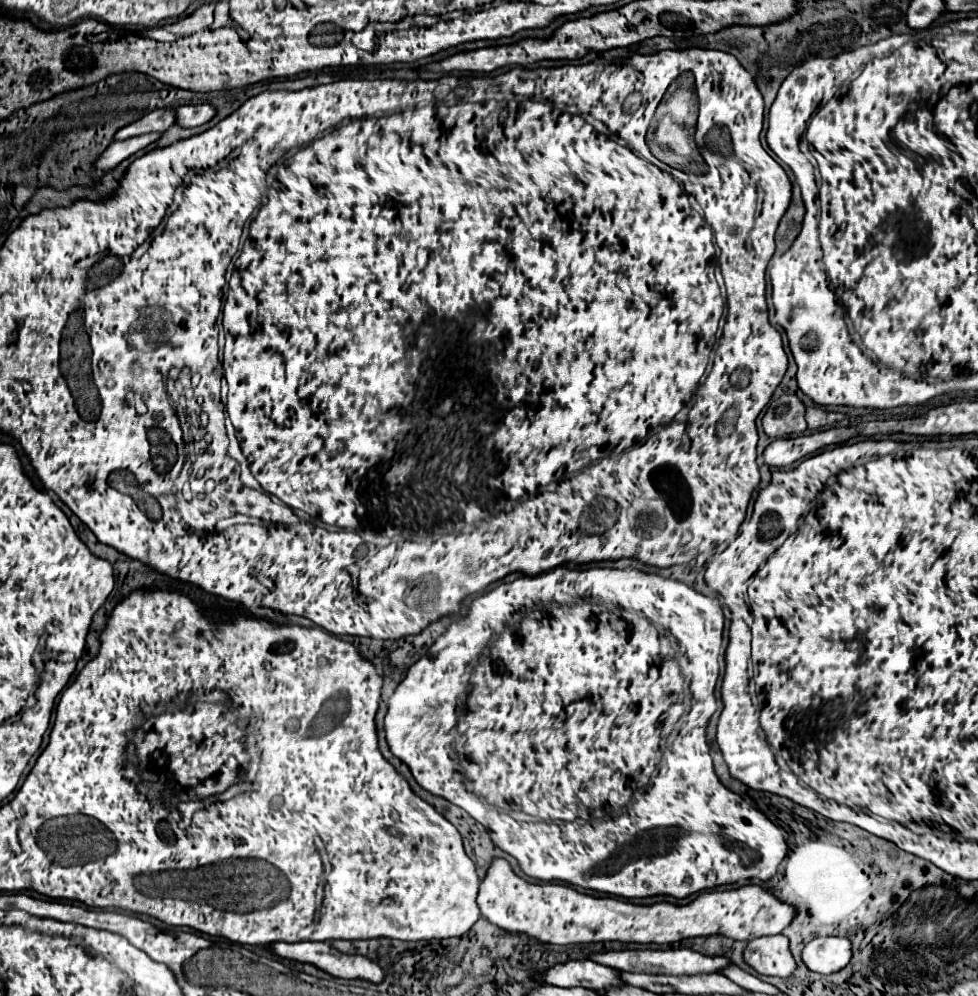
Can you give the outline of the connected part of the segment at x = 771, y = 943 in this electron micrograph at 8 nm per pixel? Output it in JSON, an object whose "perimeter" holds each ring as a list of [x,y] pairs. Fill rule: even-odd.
{"perimeter":[[[784,935],[752,939],[746,945],[742,957],[760,975],[790,977],[796,969],[796,961],[788,949],[788,939]]]}

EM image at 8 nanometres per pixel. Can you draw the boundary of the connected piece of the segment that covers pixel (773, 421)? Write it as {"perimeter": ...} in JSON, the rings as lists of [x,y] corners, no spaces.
{"perimeter":[[[782,395],[768,403],[768,409],[762,417],[764,433],[772,439],[804,433],[806,419],[804,419],[804,403],[796,395]]]}

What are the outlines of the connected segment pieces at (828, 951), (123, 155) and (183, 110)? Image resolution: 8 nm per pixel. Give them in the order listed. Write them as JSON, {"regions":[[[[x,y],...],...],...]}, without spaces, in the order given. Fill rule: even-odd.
{"regions":[[[[814,937],[800,953],[802,963],[814,973],[836,973],[850,963],[850,941],[844,937]]],[[[150,133],[150,135],[142,135],[142,137],[134,137],[134,139],[126,139],[126,141],[114,141],[100,157],[98,167],[100,169],[114,169],[116,165],[120,165],[124,159],[132,157],[134,153],[138,153],[140,149],[148,147],[150,143],[158,141],[162,135],[160,133]]],[[[182,105],[176,109],[178,113],[178,125],[182,127],[198,127],[198,125],[204,125],[208,123],[214,115],[216,115],[216,109],[212,105]]]]}

